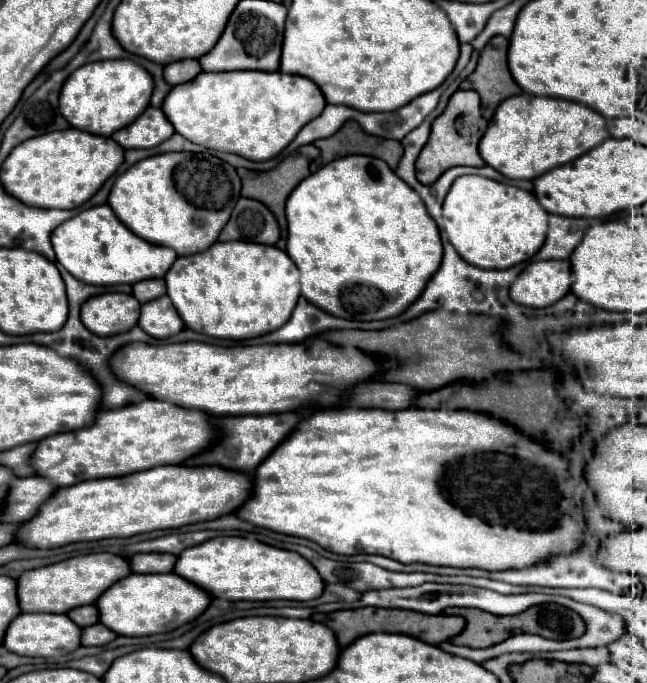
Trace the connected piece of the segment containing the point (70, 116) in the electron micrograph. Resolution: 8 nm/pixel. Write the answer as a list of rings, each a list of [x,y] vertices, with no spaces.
[[[98,61],[98,63],[88,63],[88,65],[82,65],[80,69],[76,69],[66,79],[66,83],[64,83],[62,91],[60,91],[60,113],[62,113],[62,117],[66,117],[66,121],[74,129],[82,129],[86,133],[110,137],[114,131],[130,125],[130,121],[134,121],[134,117],[138,117],[138,113],[142,113],[142,109],[148,107],[152,89],[154,89],[154,83],[152,83],[150,73],[146,69],[142,69],[140,65],[132,63],[132,61]]]

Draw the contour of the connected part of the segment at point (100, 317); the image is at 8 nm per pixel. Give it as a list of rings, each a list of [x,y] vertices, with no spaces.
[[[102,293],[82,305],[82,323],[86,329],[106,337],[130,331],[134,315],[140,315],[140,303],[134,295],[126,293]]]

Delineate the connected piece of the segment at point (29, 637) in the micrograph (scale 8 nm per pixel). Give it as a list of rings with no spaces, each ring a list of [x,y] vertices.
[[[20,613],[6,629],[2,645],[16,653],[28,657],[56,657],[72,653],[80,647],[80,633],[82,629],[70,621],[68,615],[54,615],[54,613]]]

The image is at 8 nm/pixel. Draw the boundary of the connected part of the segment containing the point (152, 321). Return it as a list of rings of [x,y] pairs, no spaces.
[[[166,295],[142,305],[138,325],[154,339],[168,339],[184,329],[184,321],[178,317],[178,311]]]

